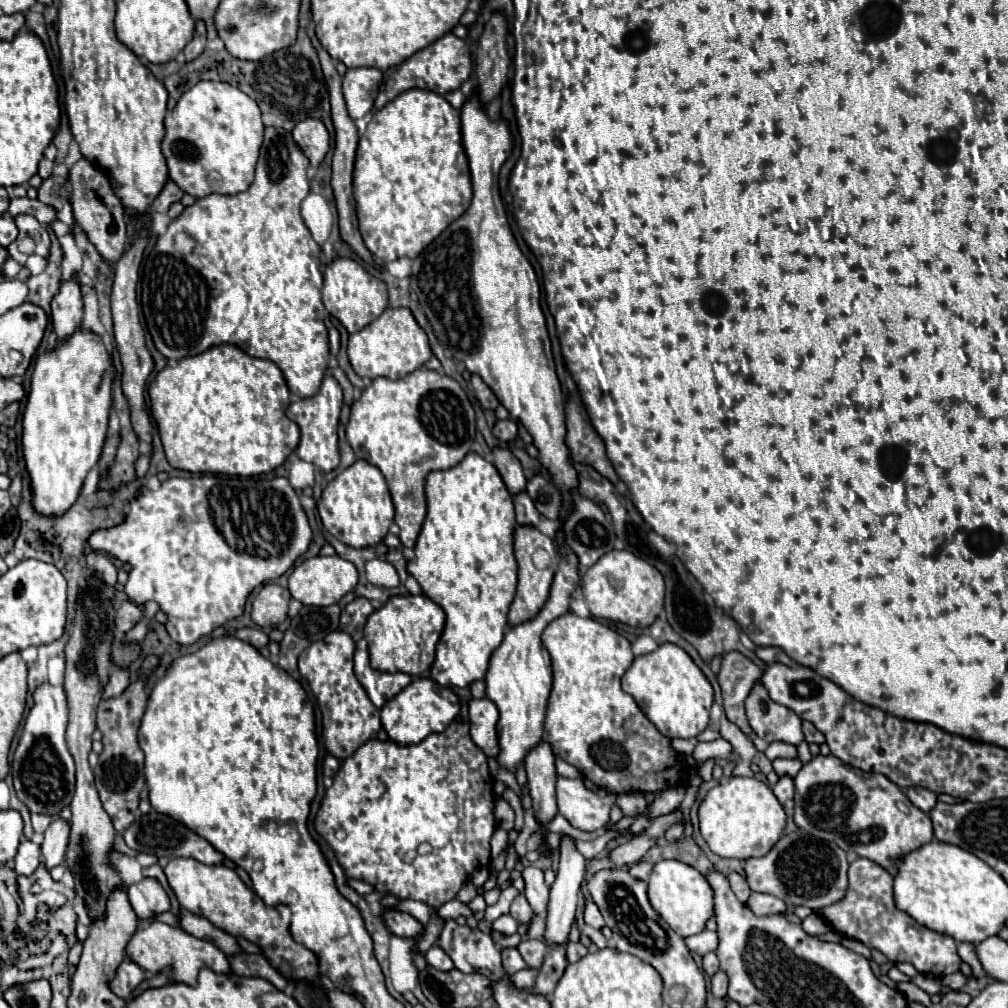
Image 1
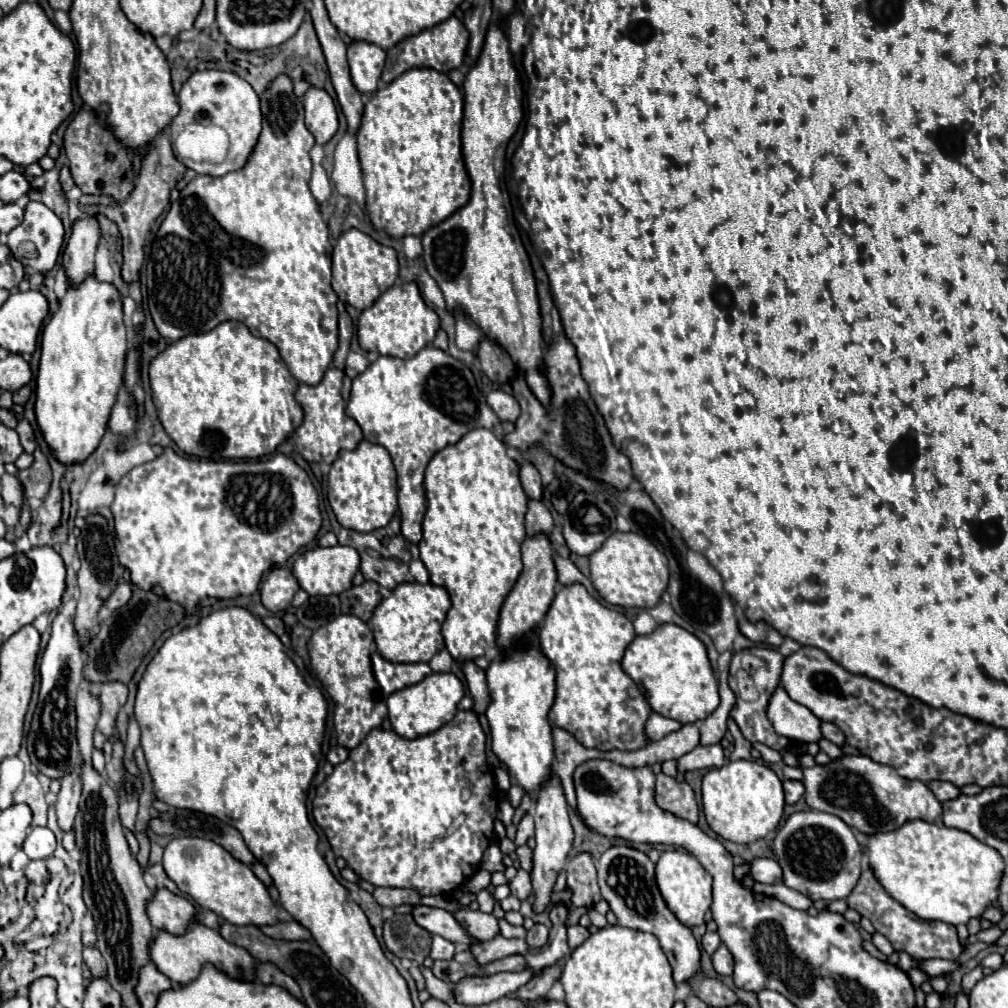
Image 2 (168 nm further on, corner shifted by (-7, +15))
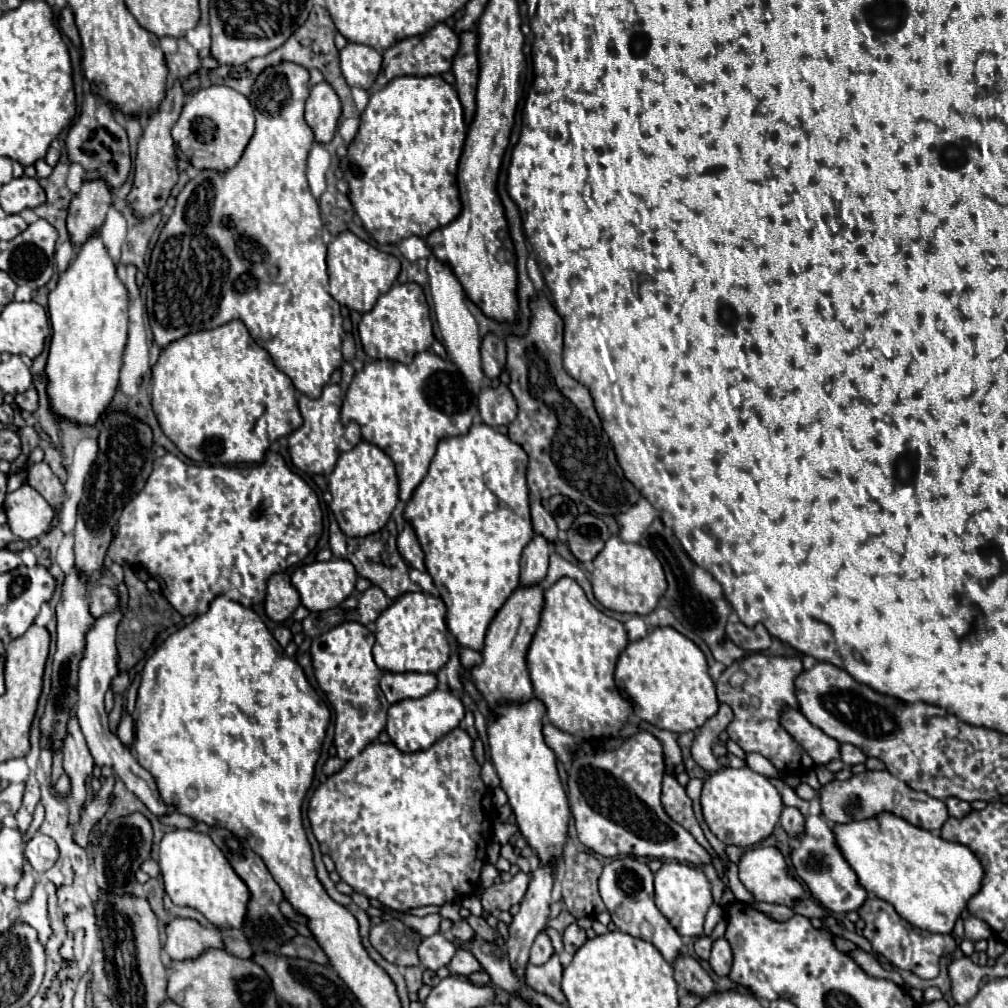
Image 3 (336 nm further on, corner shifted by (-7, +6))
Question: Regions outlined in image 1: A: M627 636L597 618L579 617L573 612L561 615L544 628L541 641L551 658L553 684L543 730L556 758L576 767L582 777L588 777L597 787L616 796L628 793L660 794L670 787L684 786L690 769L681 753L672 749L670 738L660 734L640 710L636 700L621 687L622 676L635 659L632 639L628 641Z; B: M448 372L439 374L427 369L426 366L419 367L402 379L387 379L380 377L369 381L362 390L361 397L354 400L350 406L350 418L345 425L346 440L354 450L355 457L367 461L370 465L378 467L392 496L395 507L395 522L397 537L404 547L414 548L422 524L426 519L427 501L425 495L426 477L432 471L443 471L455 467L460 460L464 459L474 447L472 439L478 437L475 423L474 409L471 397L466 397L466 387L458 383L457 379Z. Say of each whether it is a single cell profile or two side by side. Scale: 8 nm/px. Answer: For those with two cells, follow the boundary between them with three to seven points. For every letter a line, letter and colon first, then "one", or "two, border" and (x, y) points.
A: one
B: one

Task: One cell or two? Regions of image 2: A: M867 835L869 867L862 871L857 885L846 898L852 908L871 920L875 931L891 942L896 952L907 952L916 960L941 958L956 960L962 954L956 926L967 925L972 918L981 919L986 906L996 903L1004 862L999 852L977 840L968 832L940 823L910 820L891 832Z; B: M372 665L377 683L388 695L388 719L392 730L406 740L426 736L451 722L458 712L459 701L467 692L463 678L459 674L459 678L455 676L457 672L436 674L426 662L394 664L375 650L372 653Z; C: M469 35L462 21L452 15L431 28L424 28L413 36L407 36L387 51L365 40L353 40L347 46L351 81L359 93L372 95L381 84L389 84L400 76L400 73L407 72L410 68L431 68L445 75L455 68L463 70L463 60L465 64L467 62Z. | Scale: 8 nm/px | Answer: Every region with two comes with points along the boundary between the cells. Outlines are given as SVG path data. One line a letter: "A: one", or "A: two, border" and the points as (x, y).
A: two, border (870, 866), (870, 870), (878, 883), (912, 913), (922, 919), (945, 921), (955, 926)
B: two, border (432, 673), (426, 675), (418, 682), (397, 689), (388, 695)
C: two, border (386, 51), (379, 79), (381, 83)

